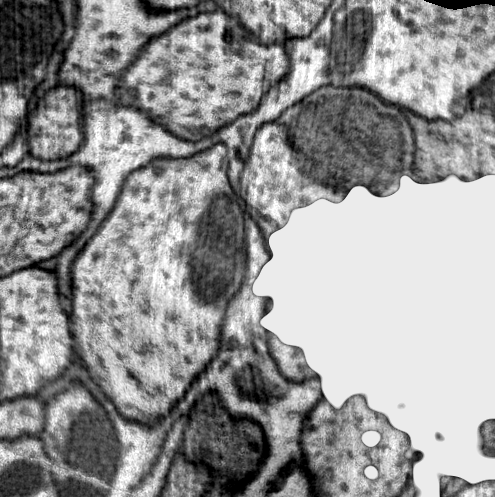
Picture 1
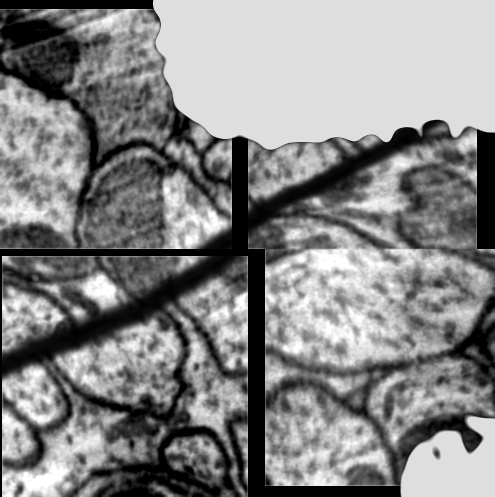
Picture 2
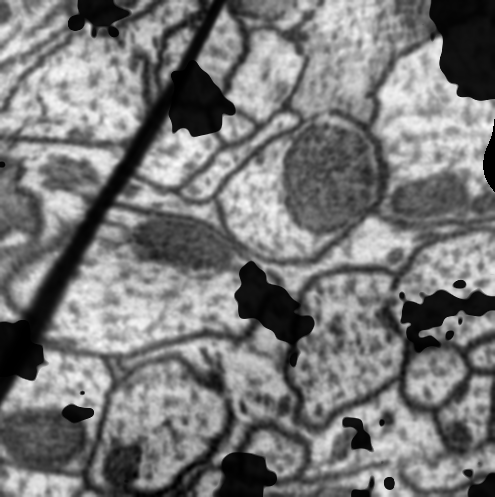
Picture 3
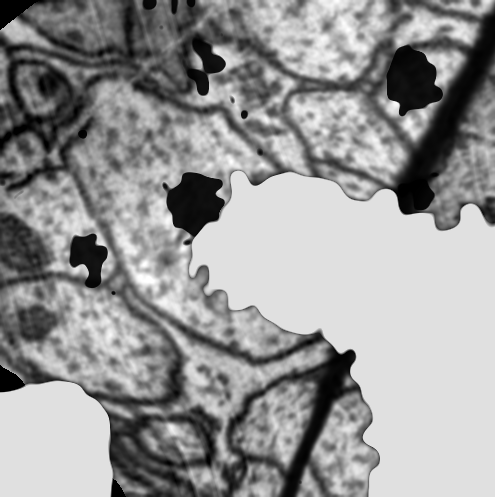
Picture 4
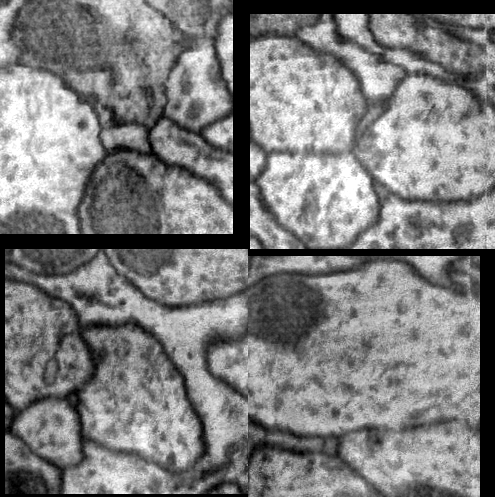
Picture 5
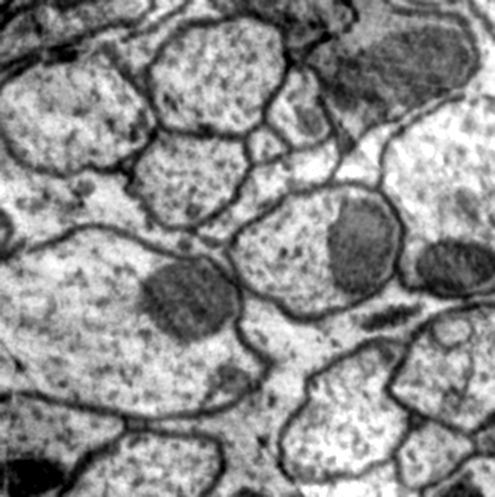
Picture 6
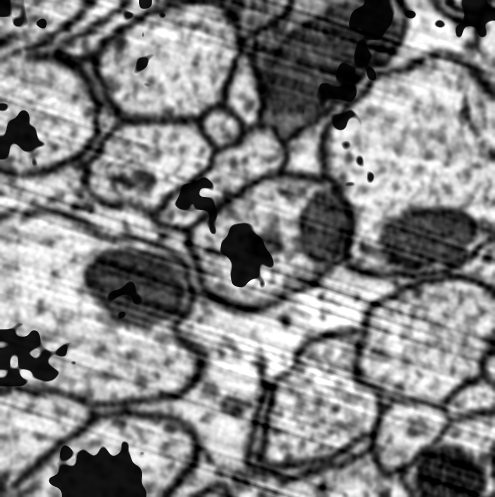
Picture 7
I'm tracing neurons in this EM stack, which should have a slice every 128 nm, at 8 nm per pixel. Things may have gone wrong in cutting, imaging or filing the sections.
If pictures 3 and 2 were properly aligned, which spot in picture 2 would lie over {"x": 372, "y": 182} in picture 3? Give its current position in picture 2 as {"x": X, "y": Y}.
{"x": 99, "y": 240}

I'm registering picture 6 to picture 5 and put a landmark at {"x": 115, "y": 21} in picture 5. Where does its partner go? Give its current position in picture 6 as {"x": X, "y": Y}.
{"x": 400, "y": 40}

